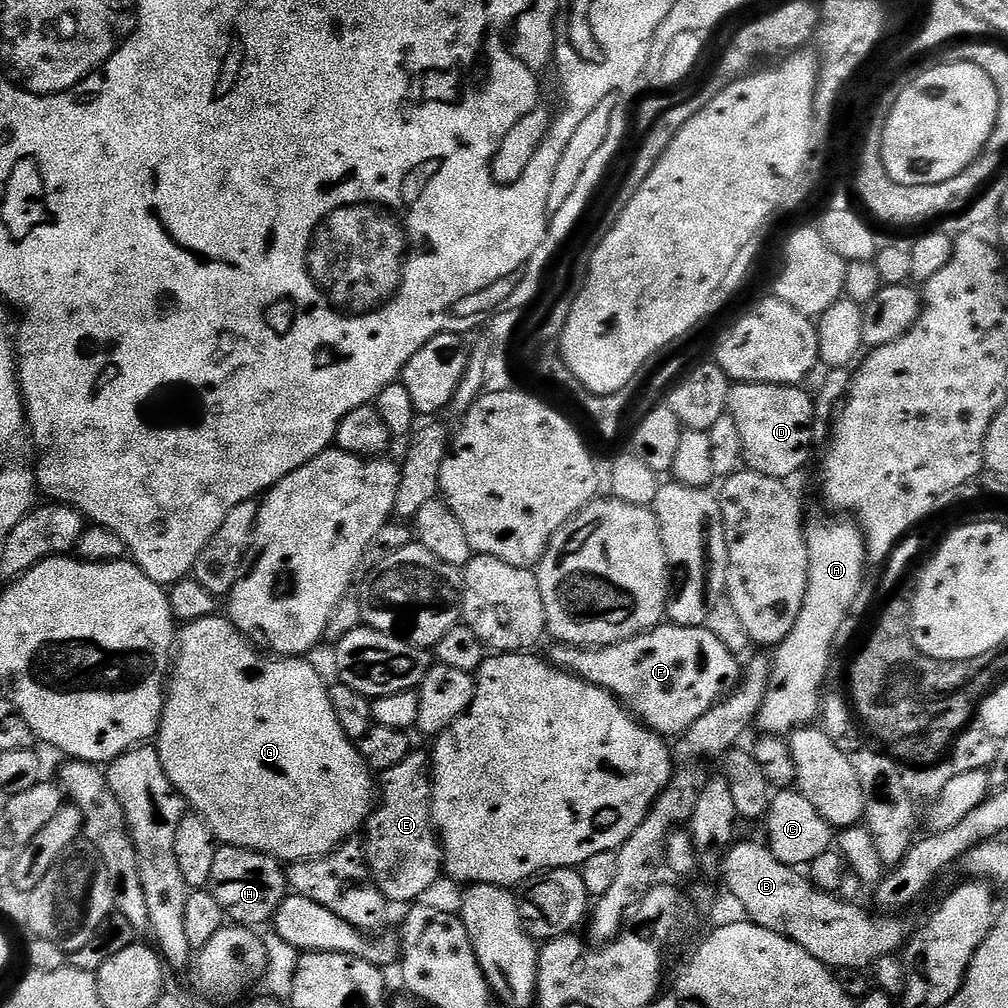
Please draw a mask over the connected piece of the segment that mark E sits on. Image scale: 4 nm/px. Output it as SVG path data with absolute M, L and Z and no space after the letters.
M412 750L408 756L398 762L396 766L381 771L378 776L378 807L368 817L368 823L362 829L362 843L364 846L364 856L368 859L368 868L372 871L372 881L378 886L378 890L393 905L404 904L411 905L413 902L419 901L432 887L436 884L436 879L441 879L444 870L444 847L440 845L440 838L436 831L436 826L432 822L432 770L430 767L430 756L427 751L417 752Z

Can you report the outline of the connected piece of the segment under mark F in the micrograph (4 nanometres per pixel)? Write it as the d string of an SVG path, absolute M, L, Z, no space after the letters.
M664 622L659 628L609 648L578 648L557 643L550 660L555 667L605 688L647 728L665 738L676 738L694 726L742 675L741 661L736 661L731 650L708 631L707 627L683 628Z

